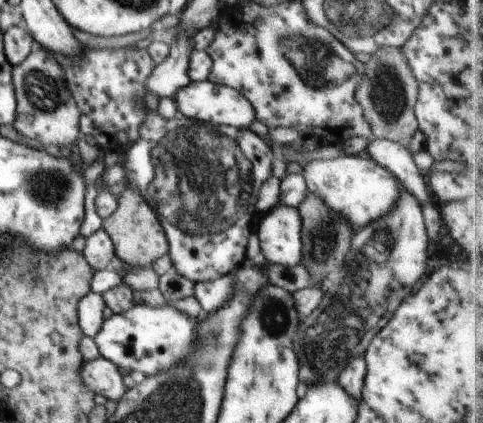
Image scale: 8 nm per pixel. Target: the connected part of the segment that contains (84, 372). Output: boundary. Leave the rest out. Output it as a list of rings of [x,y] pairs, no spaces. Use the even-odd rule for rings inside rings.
[[[102,356],[84,362],[80,375],[95,394],[101,394],[107,400],[118,403],[127,392],[122,373]]]

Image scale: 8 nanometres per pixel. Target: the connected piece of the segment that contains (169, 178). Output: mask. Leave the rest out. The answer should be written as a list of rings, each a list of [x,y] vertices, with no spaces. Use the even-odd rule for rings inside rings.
[[[147,107],[146,112],[144,121],[139,129],[138,140],[132,144],[132,147],[126,153],[121,152],[122,164],[128,188],[139,191],[139,194],[145,199],[145,202],[150,208],[152,208],[152,211],[157,215],[157,218],[161,223],[169,245],[168,256],[172,262],[174,271],[178,275],[188,279],[190,282],[194,282],[194,284],[215,280],[226,274],[236,272],[247,258],[246,247],[252,229],[257,222],[258,213],[256,204],[259,198],[259,191],[262,184],[272,176],[272,160],[277,153],[274,151],[274,148],[272,148],[270,143],[264,140],[264,138],[257,136],[253,132],[248,132],[248,129],[240,129],[240,132],[238,132],[238,140],[236,140],[236,138],[229,138],[226,134],[222,134],[222,126],[204,123],[195,119],[188,119],[181,114],[178,114],[171,120],[166,120],[166,118],[162,118],[158,112],[149,110]]]

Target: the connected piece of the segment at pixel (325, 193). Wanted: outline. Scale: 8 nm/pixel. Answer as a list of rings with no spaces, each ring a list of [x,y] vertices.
[[[365,153],[307,162],[301,174],[308,192],[322,198],[333,212],[344,216],[353,230],[388,214],[402,188],[402,184],[386,168],[373,162]]]

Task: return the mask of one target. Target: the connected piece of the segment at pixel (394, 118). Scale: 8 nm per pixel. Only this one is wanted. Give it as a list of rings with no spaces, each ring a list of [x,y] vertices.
[[[384,48],[370,55],[364,64],[364,77],[355,98],[362,106],[366,122],[374,130],[377,139],[387,139],[408,148],[413,135],[419,129],[413,109],[419,92],[401,48]]]

